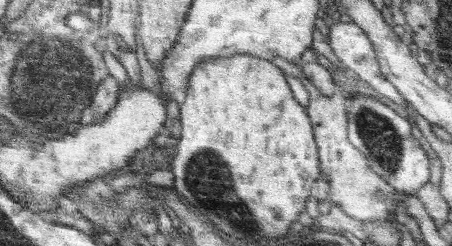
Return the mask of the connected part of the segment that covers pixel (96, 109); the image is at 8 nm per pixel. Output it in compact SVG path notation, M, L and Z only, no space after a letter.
M113 76L106 78L98 86L97 92L92 98L92 103L85 108L81 118L82 124L92 124L97 120L105 119L105 116L116 106L120 92L118 81Z

